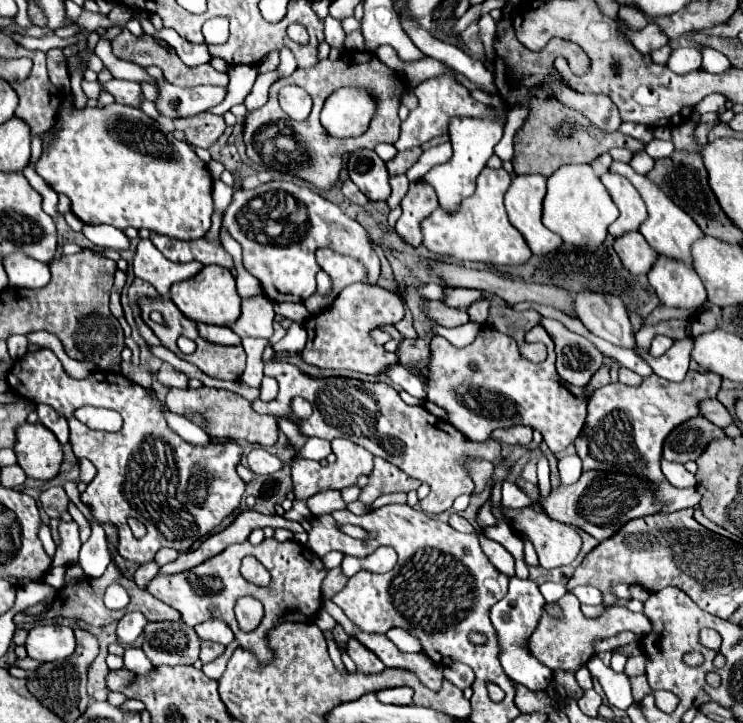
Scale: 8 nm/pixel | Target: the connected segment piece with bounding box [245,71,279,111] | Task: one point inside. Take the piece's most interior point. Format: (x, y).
(259, 94)

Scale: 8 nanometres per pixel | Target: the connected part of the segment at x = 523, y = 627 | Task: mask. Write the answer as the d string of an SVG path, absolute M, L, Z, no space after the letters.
M511 577L509 579L509 593L499 603L495 603L491 609L491 621L493 621L493 627L497 629L497 637L501 643L501 657L499 659L501 659L505 675L509 679L533 689L533 691L543 691L551 683L551 671L529 653L527 645L523 645L523 643L527 643L531 633L535 631L543 605L545 605L545 599L539 593L539 587L531 579Z

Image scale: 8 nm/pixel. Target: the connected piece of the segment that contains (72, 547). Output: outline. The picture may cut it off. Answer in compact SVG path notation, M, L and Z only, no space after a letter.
M61 521L61 523L59 523L59 535L61 535L61 545L57 547L53 565L65 565L65 567L71 567L71 565L77 563L79 547L81 547L77 523L75 523L75 521L71 521L71 523Z

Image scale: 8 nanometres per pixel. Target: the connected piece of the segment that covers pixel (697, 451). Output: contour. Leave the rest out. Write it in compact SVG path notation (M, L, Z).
M697 415L693 419L687 419L667 435L663 443L663 457L677 463L695 461L703 453L707 443L719 437L725 437L723 429Z

